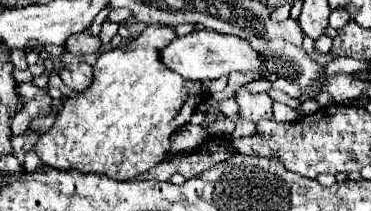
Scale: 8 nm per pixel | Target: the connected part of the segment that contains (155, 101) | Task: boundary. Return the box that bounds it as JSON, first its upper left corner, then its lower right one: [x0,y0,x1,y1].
[35,26,205,180]

